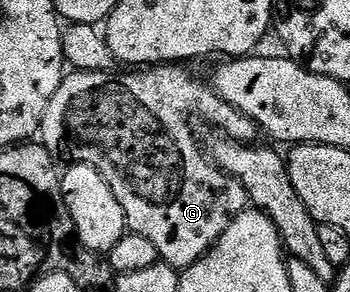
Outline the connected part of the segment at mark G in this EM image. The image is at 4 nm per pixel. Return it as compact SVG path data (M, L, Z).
M165 63L145 68L143 71L120 71L124 73L116 73L117 71L102 73L69 72L65 76L64 82L58 87L58 91L54 91L54 99L50 99L50 107L46 107L46 115L42 115L38 134L39 144L50 150L57 158L69 157L67 159L69 162L89 165L97 169L102 175L102 179L106 179L106 183L110 183L110 191L114 191L114 199L118 199L118 203L122 203L122 211L128 220L128 229L150 239L150 243L154 243L154 247L158 247L160 260L165 261L167 265L173 265L177 271L186 270L198 259L205 257L209 249L212 248L212 244L222 235L222 231L226 231L226 227L230 227L232 220L250 205L248 192L242 187L242 183L217 165L212 164L209 154L205 150L204 153L200 150L200 145L196 142L195 135L192 134L192 125L188 122L188 117L201 117L202 120L209 121L212 125L224 125L223 132L233 141L252 143L257 140L256 133L258 134L258 127L242 110L235 109L230 103L226 103L216 94L216 90L207 80L199 81L188 69L191 68L180 63Z

